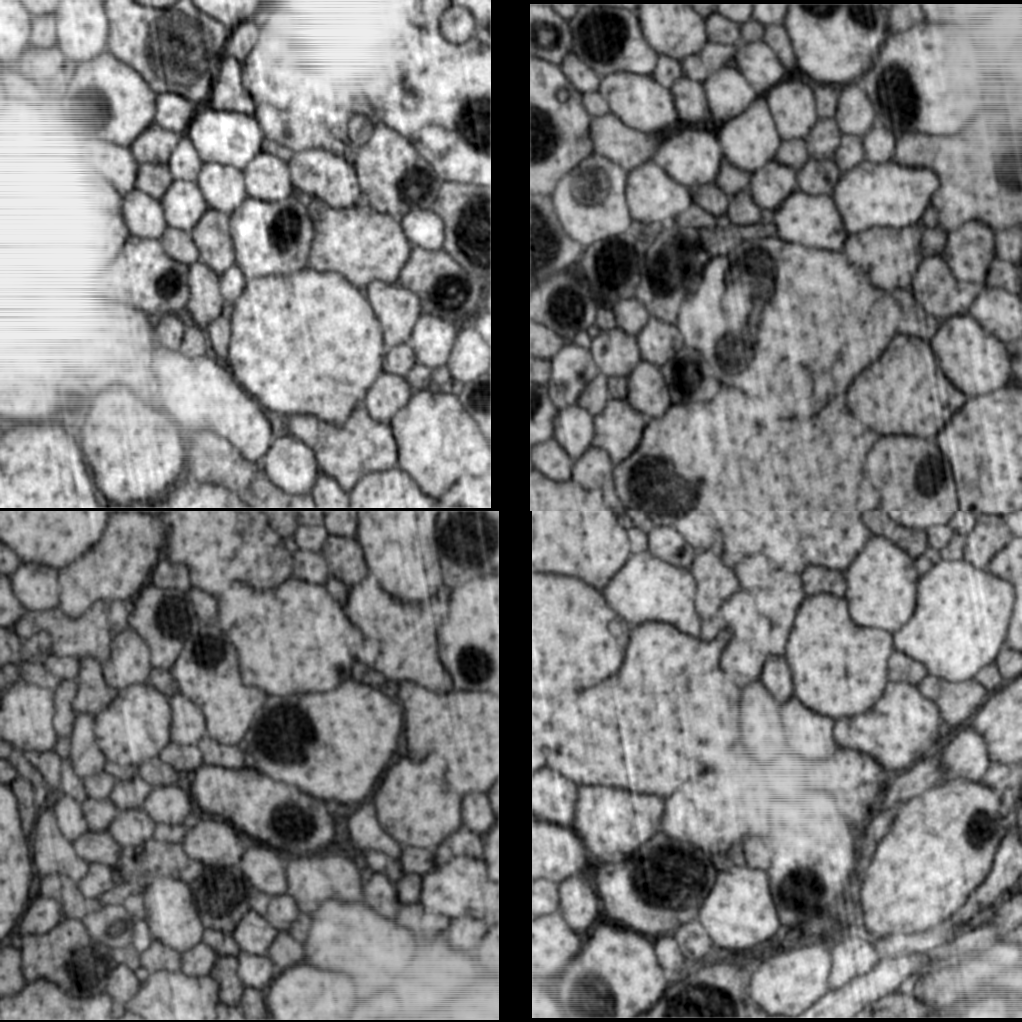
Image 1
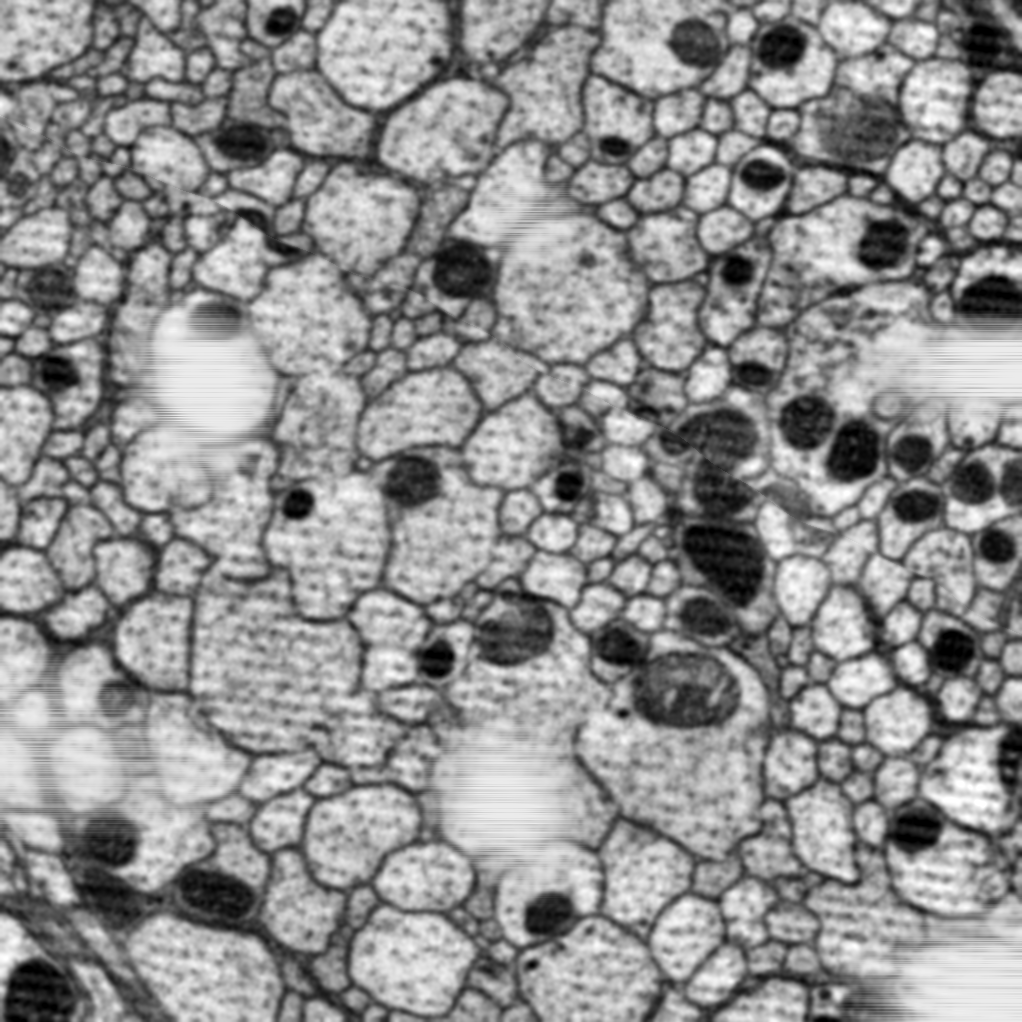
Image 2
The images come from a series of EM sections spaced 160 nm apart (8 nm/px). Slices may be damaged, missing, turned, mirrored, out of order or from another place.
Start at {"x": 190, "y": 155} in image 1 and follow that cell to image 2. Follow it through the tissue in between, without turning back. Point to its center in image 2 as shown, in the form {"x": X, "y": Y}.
{"x": 732, "y": 146}

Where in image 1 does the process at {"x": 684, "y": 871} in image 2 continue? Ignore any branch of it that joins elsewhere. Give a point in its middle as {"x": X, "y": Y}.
{"x": 905, "y": 393}

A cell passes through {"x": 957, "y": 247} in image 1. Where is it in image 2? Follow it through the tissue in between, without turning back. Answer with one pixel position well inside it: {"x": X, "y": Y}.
{"x": 789, "y": 923}

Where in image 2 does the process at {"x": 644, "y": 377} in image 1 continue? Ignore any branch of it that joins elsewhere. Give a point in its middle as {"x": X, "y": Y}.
{"x": 601, "y": 604}

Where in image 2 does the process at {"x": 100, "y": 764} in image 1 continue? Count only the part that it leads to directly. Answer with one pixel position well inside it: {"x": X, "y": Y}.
{"x": 124, "y": 125}

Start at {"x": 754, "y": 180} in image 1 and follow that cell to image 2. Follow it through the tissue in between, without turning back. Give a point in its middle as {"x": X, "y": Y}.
{"x": 814, "y": 711}

